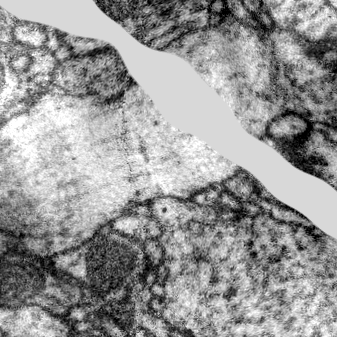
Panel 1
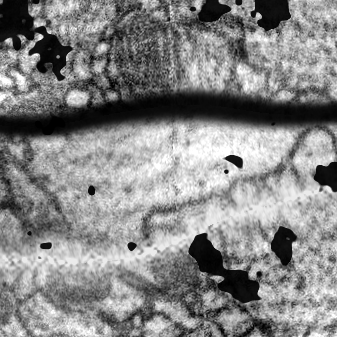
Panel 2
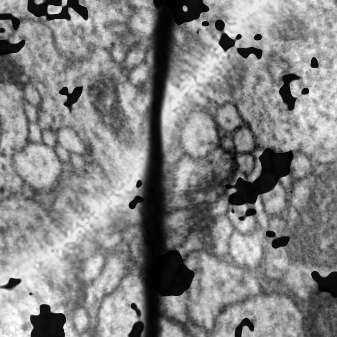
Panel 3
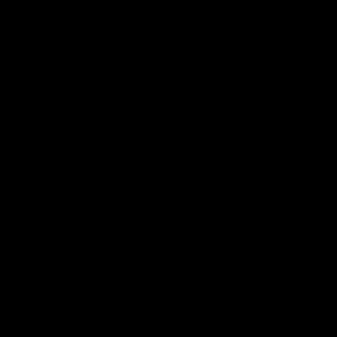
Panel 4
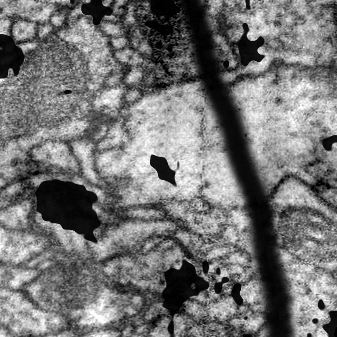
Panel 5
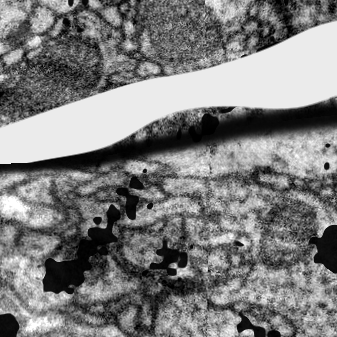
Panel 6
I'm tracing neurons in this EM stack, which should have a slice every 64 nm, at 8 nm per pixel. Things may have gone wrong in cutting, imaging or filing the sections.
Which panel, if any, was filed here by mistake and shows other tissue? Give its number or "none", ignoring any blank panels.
3

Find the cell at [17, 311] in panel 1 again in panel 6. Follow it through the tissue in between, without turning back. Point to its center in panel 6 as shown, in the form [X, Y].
[31, 282]

